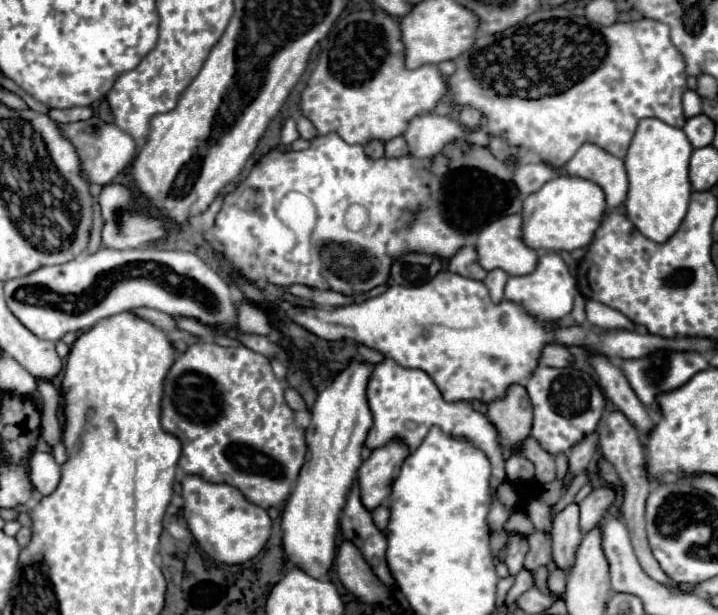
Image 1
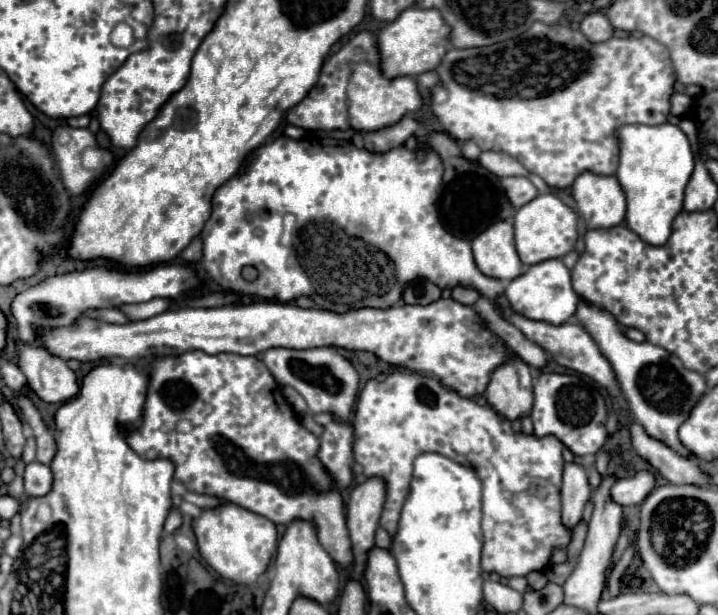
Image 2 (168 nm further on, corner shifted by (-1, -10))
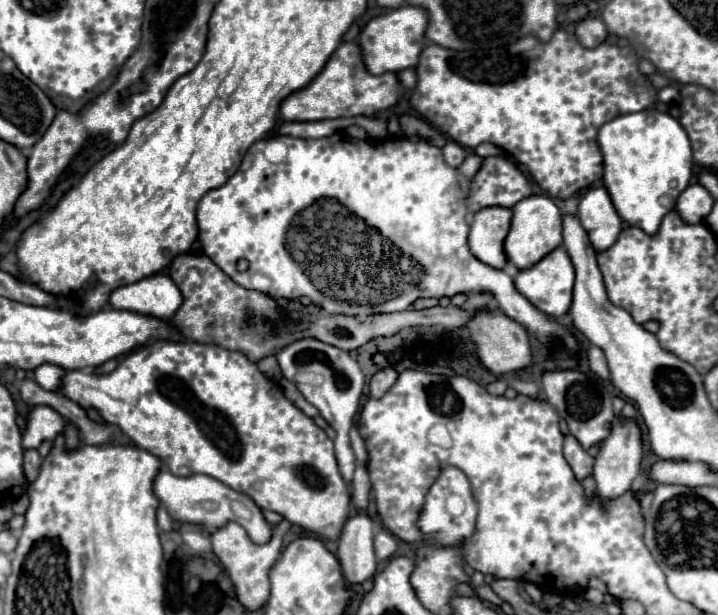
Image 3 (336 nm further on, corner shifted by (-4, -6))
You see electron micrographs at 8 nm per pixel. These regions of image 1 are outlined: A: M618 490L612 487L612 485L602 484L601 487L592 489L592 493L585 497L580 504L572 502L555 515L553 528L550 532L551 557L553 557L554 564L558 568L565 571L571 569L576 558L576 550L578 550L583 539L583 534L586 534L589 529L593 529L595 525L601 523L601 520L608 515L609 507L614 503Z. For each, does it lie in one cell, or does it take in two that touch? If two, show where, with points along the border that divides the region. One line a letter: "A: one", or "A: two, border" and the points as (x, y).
A: two, border (579, 504), (578, 521), (580, 530), (583, 533)

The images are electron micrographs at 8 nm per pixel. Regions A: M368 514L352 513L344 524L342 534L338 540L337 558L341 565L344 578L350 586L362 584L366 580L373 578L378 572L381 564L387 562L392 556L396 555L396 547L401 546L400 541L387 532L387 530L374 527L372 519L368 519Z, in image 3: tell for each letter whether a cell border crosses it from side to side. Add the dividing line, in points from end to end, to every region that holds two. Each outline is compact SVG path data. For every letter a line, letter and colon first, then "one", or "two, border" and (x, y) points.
A: two, border (378, 528), (373, 535), (373, 551), (375, 557), (381, 563)

